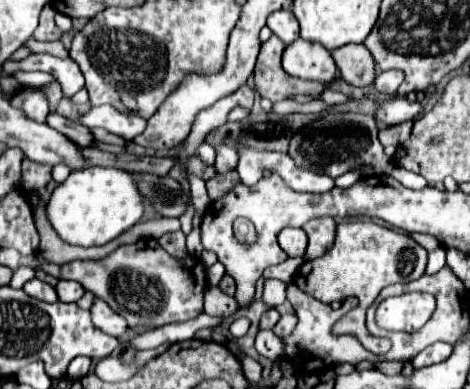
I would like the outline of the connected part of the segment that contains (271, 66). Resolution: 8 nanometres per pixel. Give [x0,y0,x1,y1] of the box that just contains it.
[254,36,324,102]

